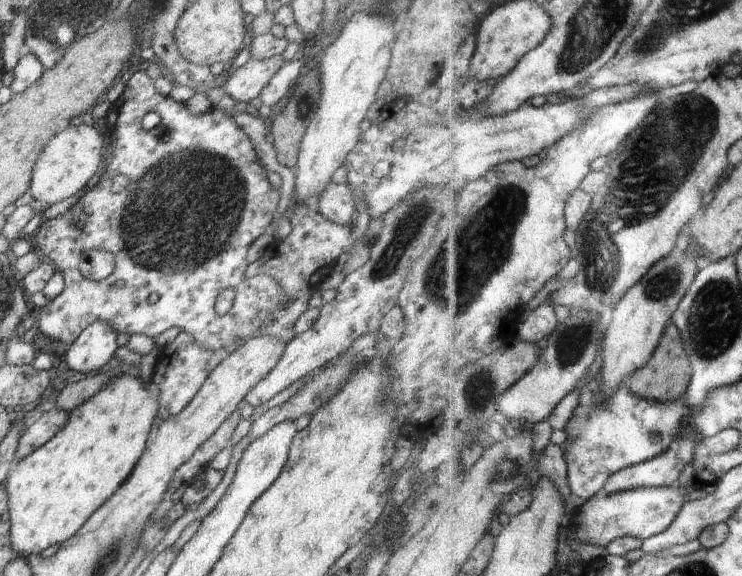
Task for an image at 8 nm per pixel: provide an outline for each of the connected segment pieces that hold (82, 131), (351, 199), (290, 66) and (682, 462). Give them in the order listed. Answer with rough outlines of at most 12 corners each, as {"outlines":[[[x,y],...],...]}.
{"outlines":[[[57,133],[36,158],[29,194],[47,207],[101,172],[103,136]],[[331,183],[319,196],[319,214],[344,227],[356,224],[357,198]],[[303,61],[286,62],[260,92],[268,107],[294,88]],[[694,440],[614,474],[603,492],[674,487],[694,460]]]}

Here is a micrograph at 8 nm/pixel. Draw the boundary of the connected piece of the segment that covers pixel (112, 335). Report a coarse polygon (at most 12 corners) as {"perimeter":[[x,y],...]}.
{"perimeter":[[97,321],[61,363],[67,373],[99,370],[115,356],[118,332]]}

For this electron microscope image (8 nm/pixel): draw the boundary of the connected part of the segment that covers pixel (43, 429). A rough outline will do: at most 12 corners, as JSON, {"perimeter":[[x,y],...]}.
{"perimeter":[[55,407],[28,426],[15,459],[24,459],[49,442],[69,420]]}

